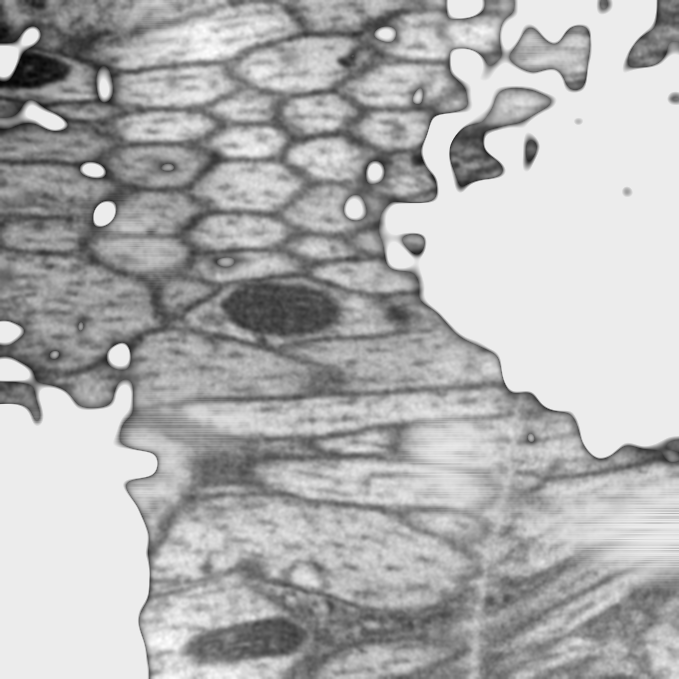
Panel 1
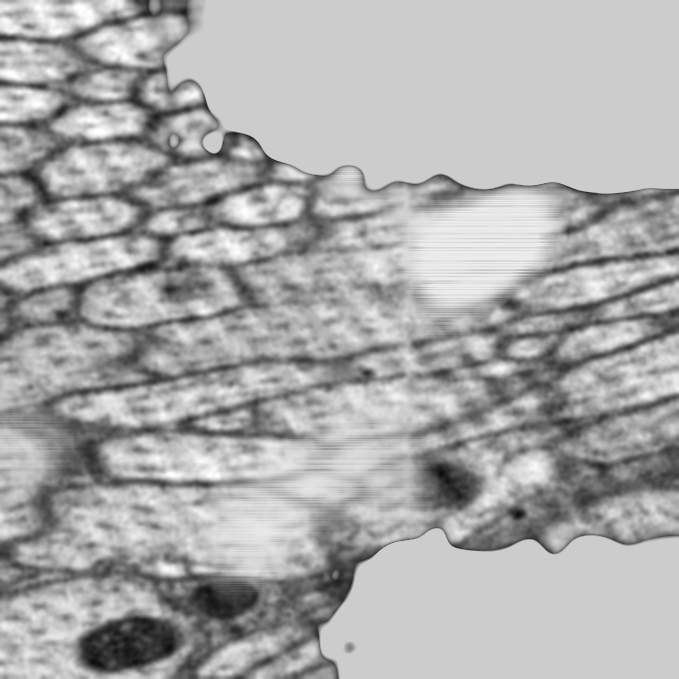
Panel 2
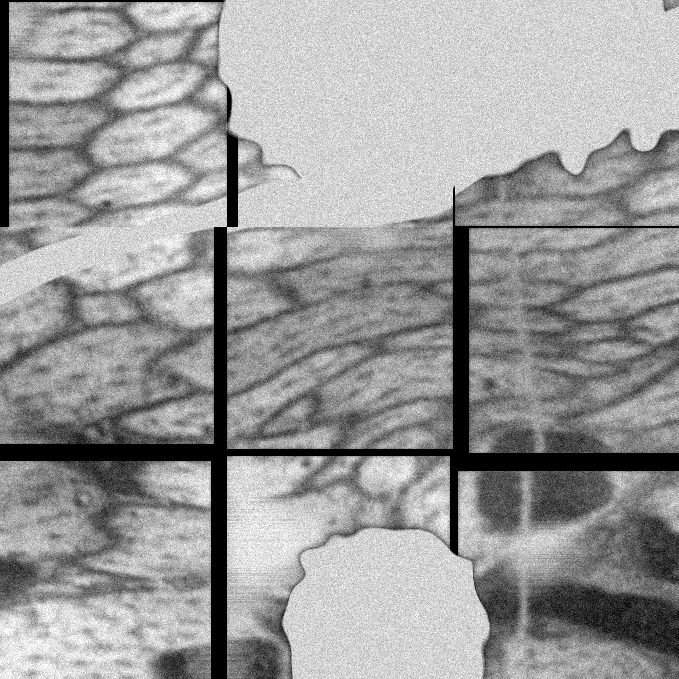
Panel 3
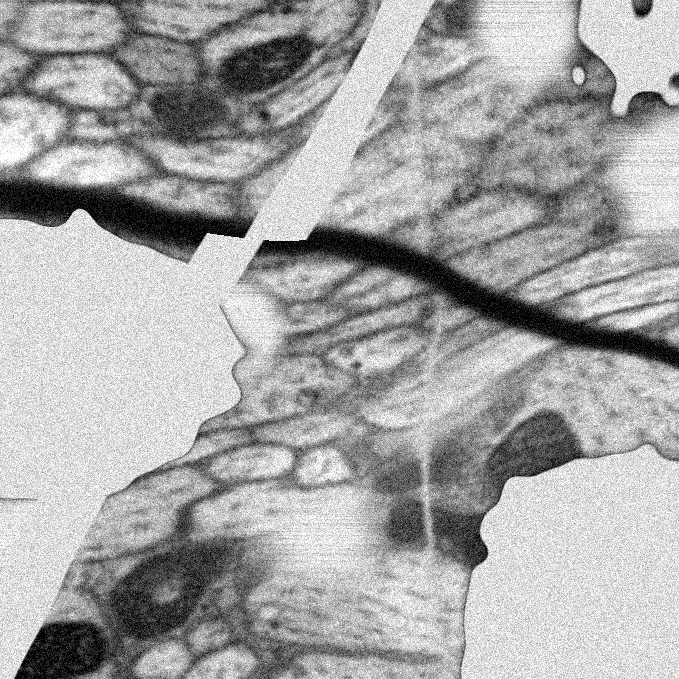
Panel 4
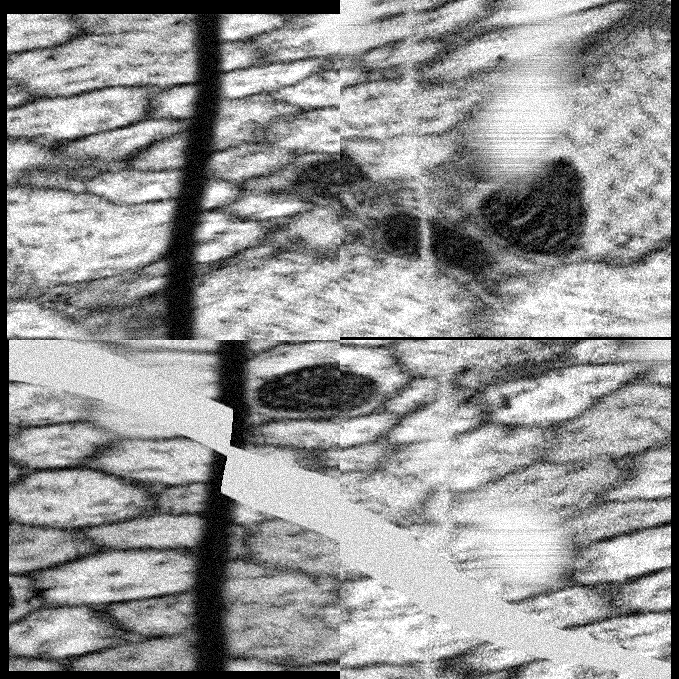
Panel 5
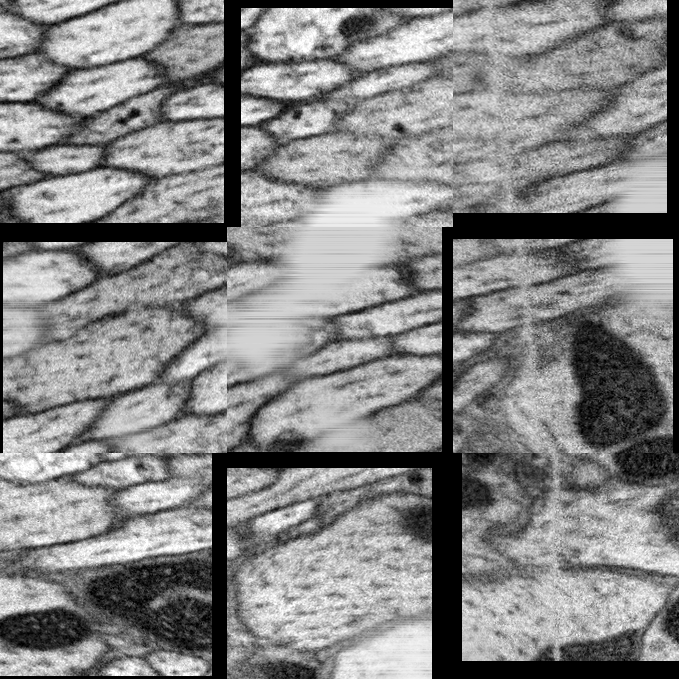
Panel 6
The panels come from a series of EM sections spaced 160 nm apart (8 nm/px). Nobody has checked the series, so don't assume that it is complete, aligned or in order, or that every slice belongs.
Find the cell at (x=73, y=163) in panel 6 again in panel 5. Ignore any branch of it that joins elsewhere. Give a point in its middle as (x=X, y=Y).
(x=165, y=532)

